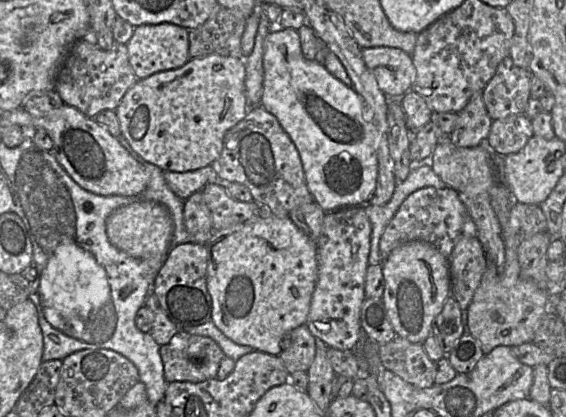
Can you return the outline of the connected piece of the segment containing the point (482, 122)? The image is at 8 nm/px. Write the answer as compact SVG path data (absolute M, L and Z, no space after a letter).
M483 91L475 93L459 111L454 130L448 134L458 147L476 147L486 144L493 120L486 109Z

